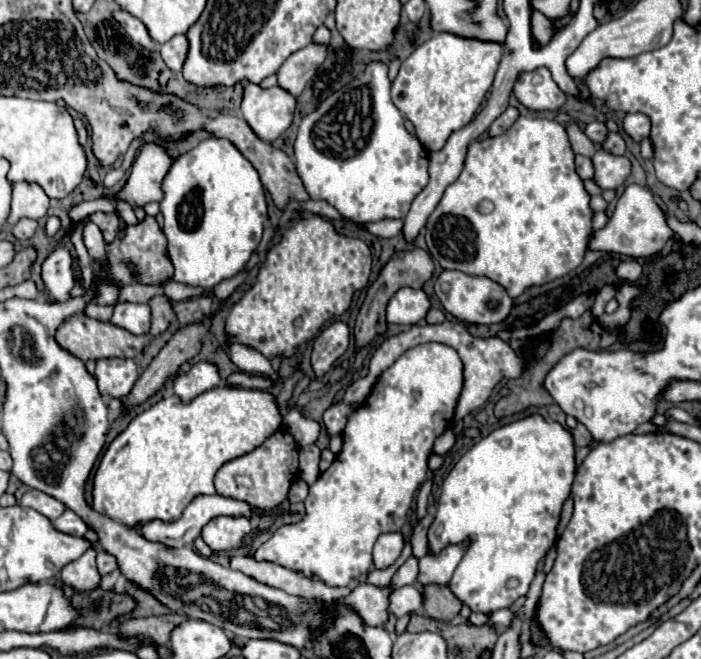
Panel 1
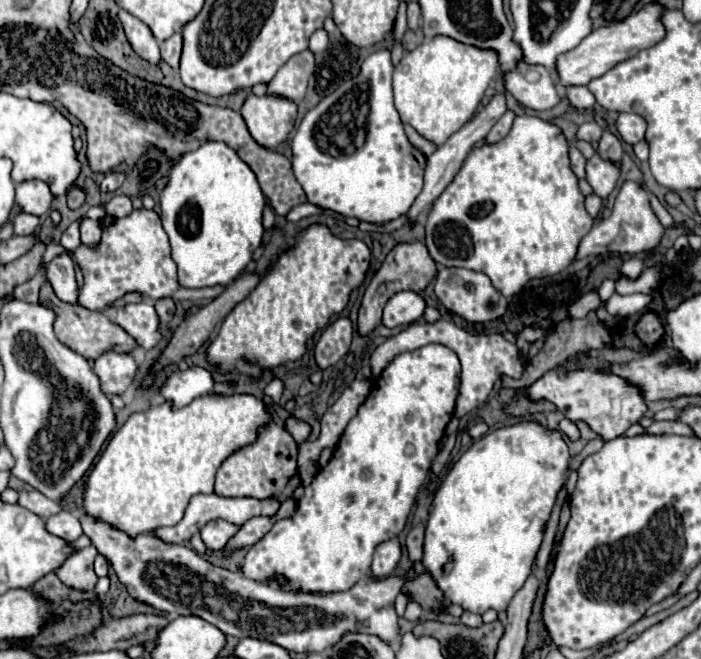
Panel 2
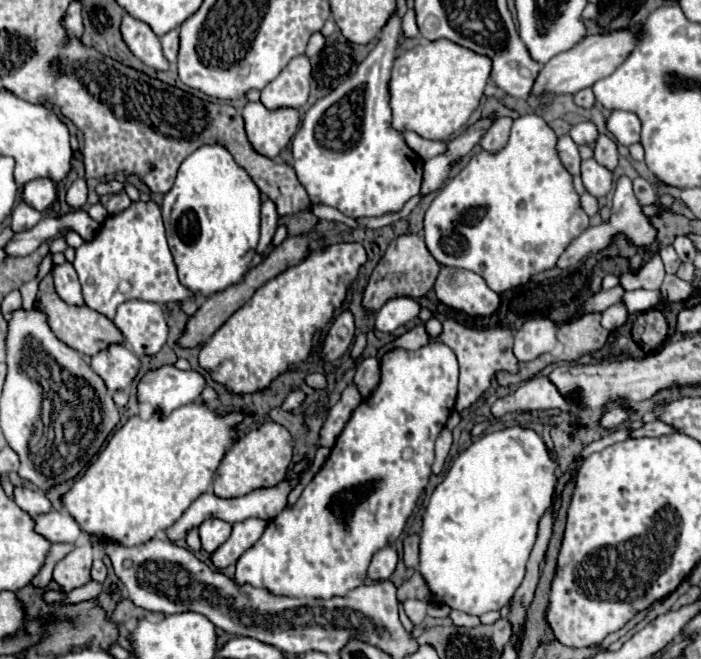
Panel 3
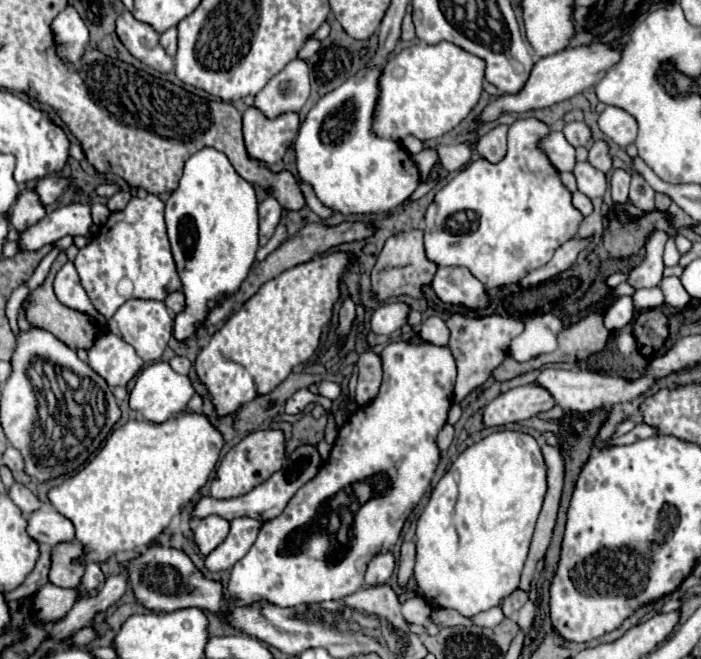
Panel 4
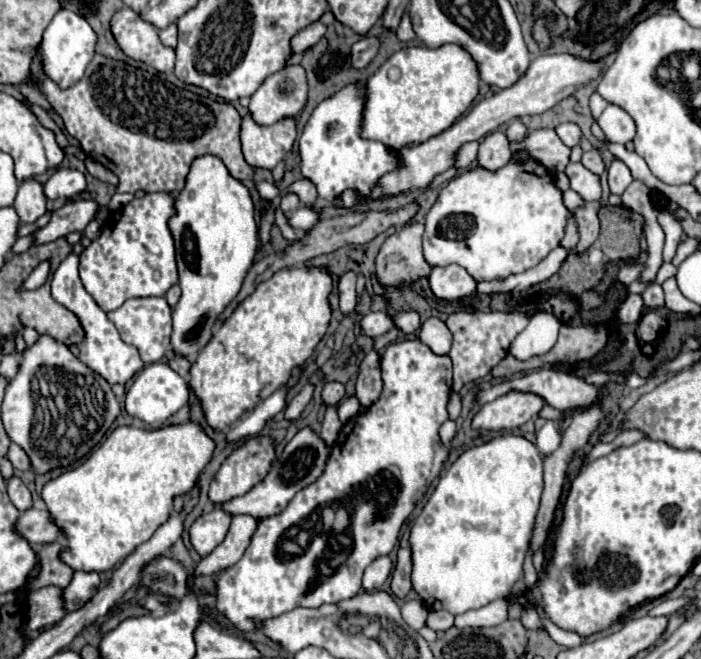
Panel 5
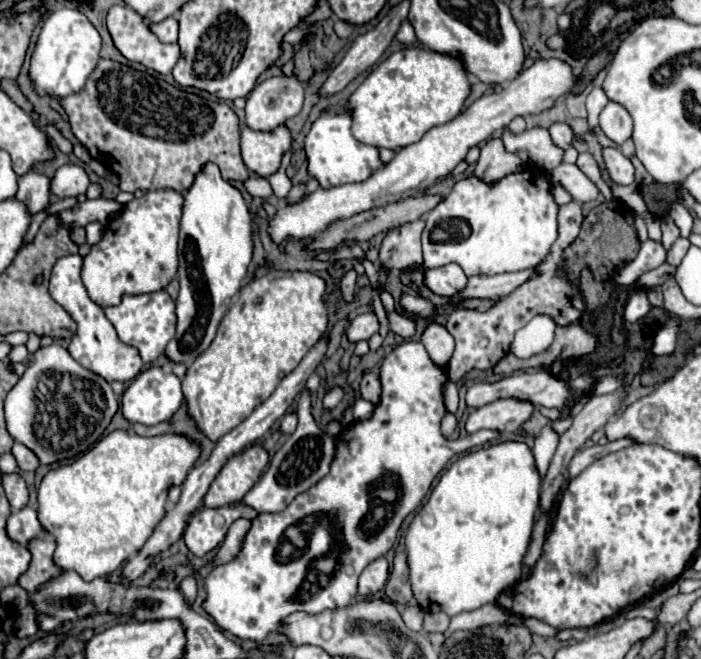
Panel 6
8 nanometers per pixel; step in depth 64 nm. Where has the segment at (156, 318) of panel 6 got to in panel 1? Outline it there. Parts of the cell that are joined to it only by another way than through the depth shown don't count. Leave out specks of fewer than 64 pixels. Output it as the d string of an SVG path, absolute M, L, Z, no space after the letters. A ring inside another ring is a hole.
M118 304L114 308L114 314L112 314L112 324L136 334L136 336L142 336L142 334L148 334L150 332L150 322L152 322L152 314L150 314L150 306L148 304Z

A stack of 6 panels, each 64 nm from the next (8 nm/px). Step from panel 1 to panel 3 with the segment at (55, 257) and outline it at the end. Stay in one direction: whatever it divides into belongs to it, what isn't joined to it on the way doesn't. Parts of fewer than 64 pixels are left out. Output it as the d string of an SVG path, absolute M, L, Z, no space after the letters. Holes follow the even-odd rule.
M64 262L62 266L54 268L54 284L56 284L56 294L72 306L84 306L80 282L76 276L76 270L70 262Z

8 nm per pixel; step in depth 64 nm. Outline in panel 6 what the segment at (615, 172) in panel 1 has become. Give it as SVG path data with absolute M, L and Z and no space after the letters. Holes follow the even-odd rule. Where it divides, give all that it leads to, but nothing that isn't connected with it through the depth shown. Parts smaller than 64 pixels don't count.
M558 164L548 172L548 178L552 184L560 184L576 202L592 202L598 196L598 188L580 172L576 164Z

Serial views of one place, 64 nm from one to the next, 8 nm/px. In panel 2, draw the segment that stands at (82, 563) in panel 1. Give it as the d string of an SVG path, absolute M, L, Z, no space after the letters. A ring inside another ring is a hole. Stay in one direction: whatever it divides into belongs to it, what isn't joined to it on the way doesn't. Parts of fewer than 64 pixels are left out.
M86 546L74 554L70 554L64 564L56 570L56 576L60 578L62 584L76 588L76 590L92 590L92 586L96 584L96 574L94 574L94 558L96 558L96 548L94 546Z

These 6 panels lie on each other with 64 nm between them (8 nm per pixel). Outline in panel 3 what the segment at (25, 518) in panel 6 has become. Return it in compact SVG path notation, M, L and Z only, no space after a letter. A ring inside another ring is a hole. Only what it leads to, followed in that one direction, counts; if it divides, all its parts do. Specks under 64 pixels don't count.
M54 508L50 512L46 512L44 516L36 516L34 528L40 536L50 540L52 544L58 544L58 542L70 542L72 544L80 536L80 528L72 520L72 516L66 512L58 512Z

